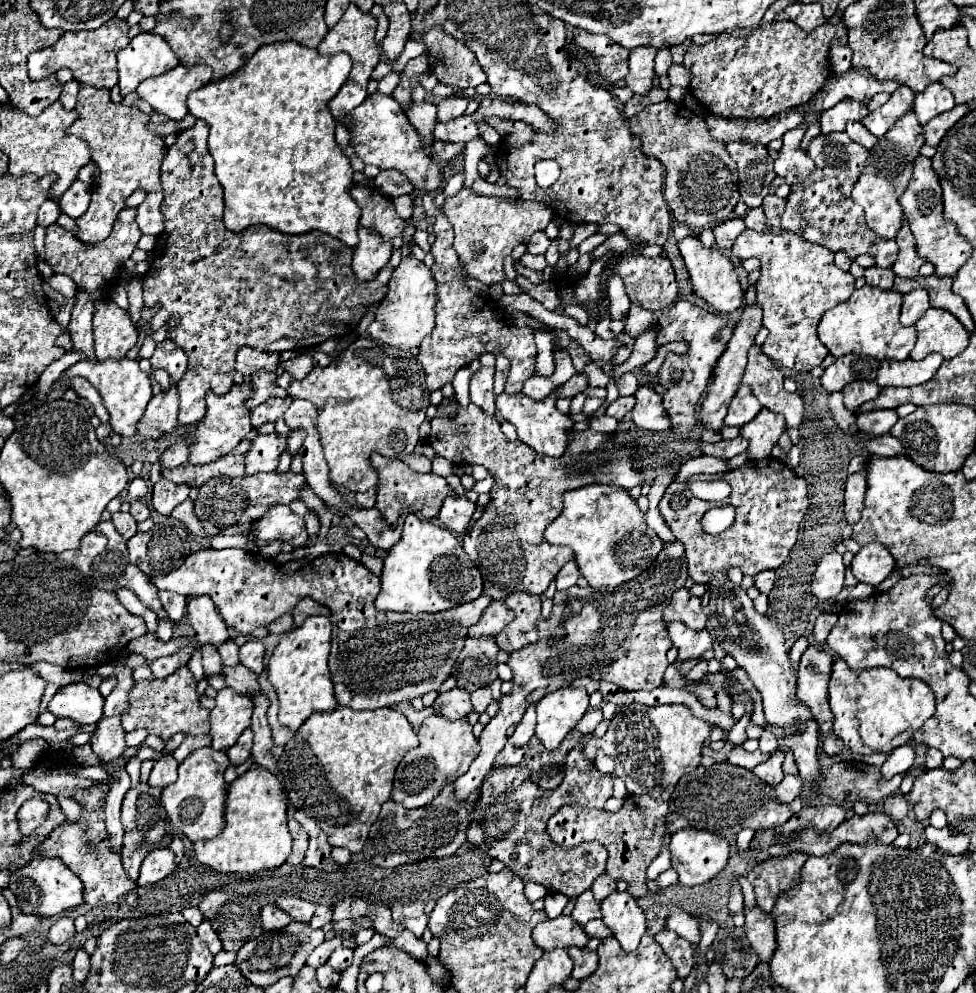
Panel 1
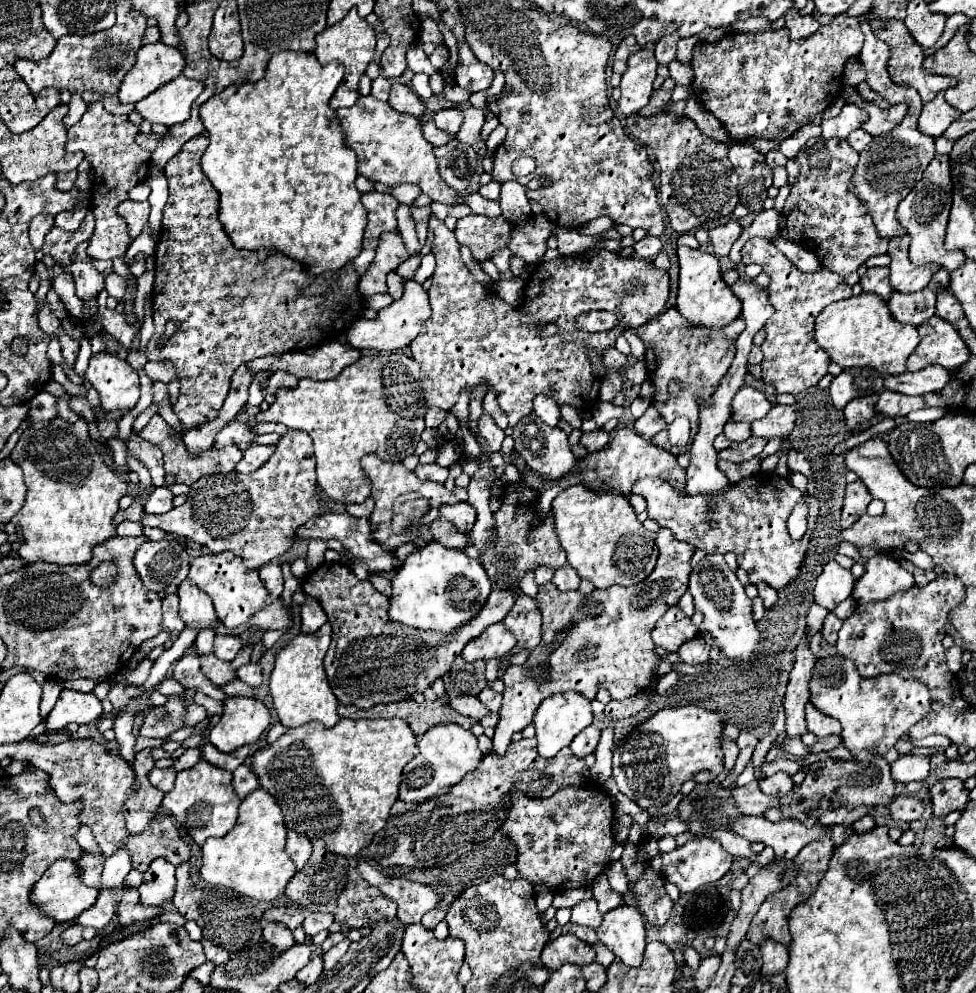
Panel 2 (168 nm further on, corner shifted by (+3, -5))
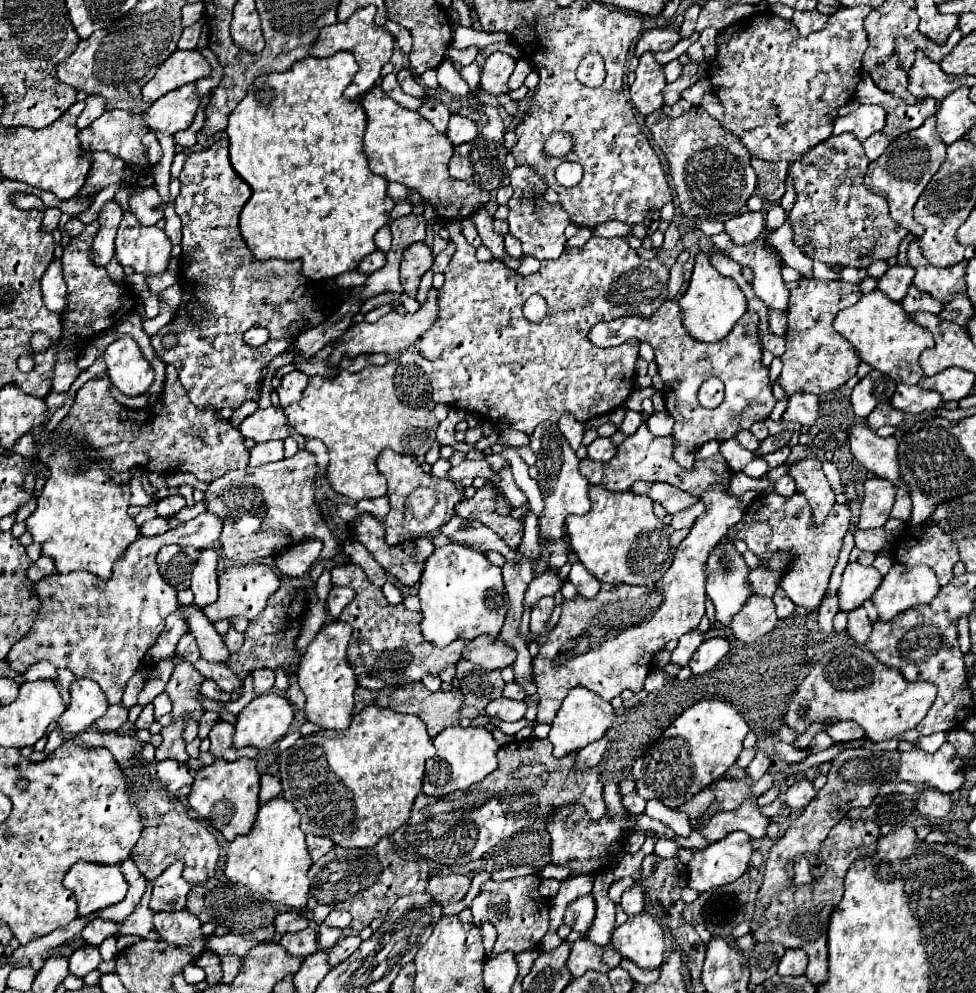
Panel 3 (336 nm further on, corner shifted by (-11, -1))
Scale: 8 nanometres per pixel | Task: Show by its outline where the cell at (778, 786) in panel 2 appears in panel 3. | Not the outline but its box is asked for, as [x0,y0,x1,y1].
[783,779,815,809]

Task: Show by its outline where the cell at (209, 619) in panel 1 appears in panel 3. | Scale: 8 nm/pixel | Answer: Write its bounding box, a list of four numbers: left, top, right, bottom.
[191,549,217,609]

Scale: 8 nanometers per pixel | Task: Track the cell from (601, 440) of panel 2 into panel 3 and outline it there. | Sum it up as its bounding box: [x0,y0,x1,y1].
[587,437,617,461]

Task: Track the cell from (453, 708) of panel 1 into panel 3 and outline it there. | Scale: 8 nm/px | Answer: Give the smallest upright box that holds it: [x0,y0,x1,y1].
[485,697,525,721]

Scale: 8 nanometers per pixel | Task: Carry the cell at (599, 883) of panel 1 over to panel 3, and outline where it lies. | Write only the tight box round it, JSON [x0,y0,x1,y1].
[621,883,645,917]

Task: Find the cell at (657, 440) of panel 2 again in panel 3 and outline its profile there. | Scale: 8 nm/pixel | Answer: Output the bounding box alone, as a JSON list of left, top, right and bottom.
[589,299,775,467]

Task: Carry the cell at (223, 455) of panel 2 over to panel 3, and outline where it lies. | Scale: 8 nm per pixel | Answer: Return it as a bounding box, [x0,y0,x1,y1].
[59,365,249,483]

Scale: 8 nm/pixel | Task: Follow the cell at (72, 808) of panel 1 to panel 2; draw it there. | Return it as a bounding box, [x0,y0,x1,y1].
[77,827,101,855]

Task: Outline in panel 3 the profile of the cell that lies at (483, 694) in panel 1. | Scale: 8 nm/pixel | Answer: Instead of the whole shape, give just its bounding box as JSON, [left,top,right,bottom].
[503,683,525,701]

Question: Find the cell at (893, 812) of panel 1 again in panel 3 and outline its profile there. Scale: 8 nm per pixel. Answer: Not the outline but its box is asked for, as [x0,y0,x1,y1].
[917,787,953,819]

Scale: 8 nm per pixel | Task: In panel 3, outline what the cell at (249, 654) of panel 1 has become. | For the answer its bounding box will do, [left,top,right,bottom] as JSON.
[253,669,275,695]

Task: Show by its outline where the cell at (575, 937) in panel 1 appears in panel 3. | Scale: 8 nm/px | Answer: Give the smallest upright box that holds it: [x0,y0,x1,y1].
[567,937,621,977]

